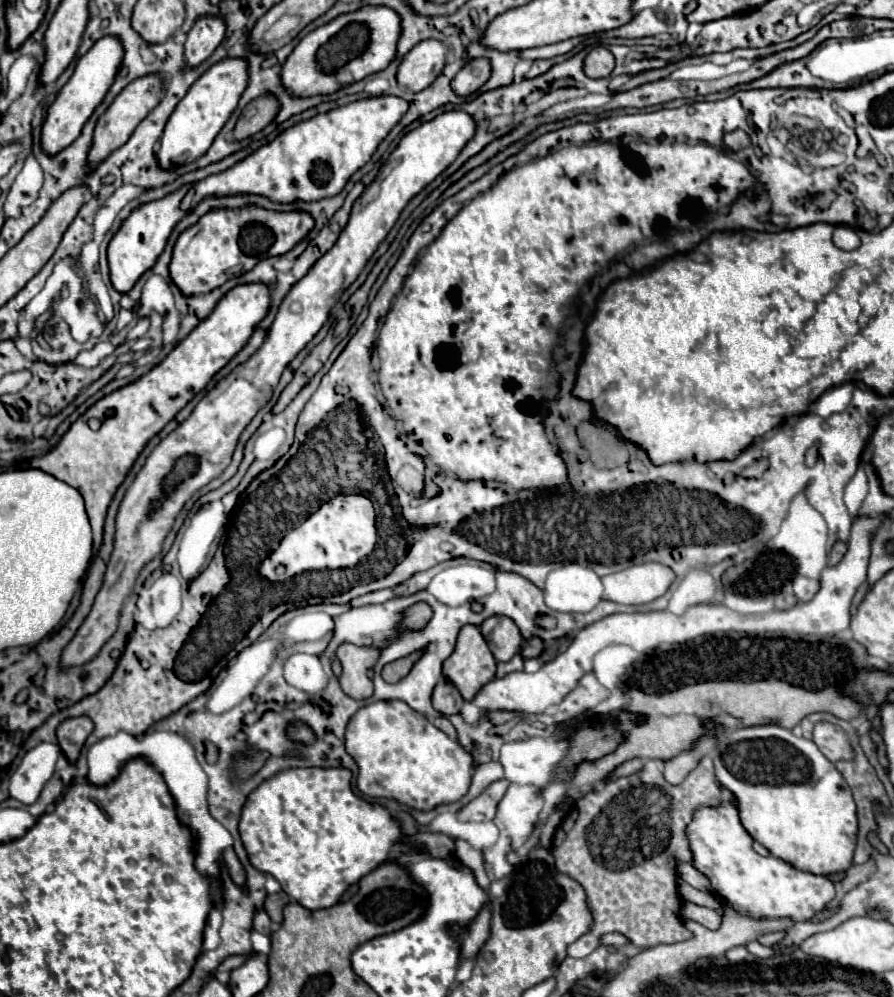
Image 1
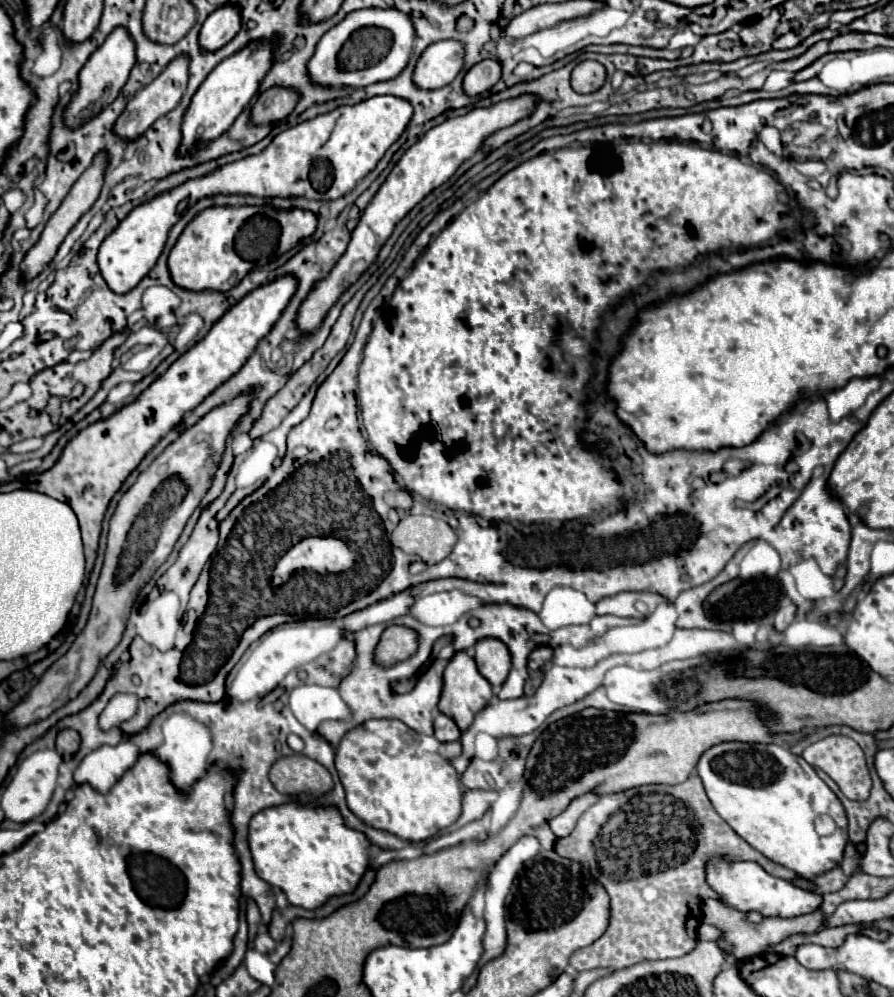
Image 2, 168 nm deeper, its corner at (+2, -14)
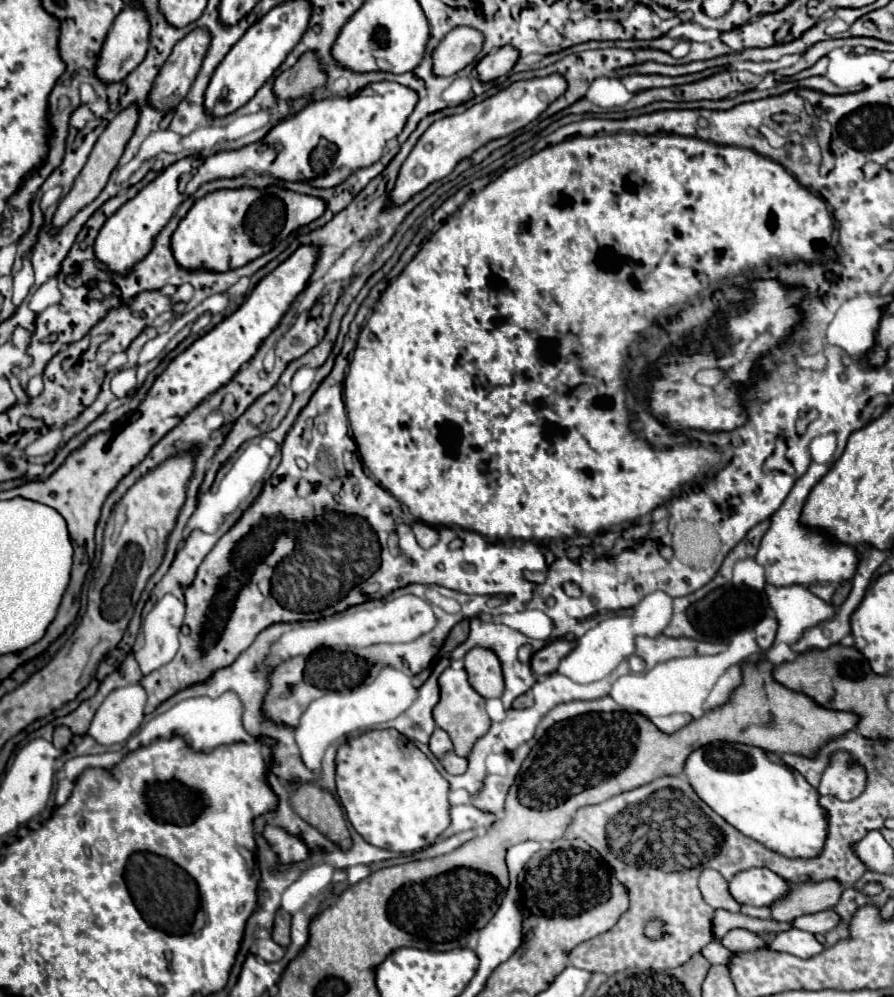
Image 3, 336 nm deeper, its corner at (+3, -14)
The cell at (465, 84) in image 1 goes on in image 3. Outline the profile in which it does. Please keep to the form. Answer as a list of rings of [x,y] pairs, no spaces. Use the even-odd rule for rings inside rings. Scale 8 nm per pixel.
[[[503,46],[503,48],[487,54],[477,64],[475,72],[481,82],[489,82],[489,80],[495,80],[495,78],[507,74],[515,66],[517,60],[519,60],[519,50],[513,46]]]

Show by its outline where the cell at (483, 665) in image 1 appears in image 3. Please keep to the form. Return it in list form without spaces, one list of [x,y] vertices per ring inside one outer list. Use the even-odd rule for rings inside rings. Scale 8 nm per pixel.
[[[449,666],[439,676],[439,688],[441,688],[441,700],[433,708],[433,720],[441,730],[445,730],[449,734],[453,748],[455,748],[455,754],[467,758],[469,752],[473,750],[473,744],[481,736],[485,736],[485,732],[491,726],[491,720],[485,712],[485,698],[477,696],[477,692],[473,692],[473,688],[469,688],[465,670],[457,668],[457,666]]]

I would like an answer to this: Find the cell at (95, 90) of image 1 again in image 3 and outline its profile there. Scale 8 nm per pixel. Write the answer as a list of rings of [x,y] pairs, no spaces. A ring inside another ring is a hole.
[[[131,2],[129,6],[125,6],[115,18],[107,34],[107,40],[103,44],[103,50],[97,62],[97,76],[103,82],[121,82],[131,70],[135,70],[143,62],[149,48],[149,34],[151,34],[151,24],[149,24],[147,10],[139,2]]]

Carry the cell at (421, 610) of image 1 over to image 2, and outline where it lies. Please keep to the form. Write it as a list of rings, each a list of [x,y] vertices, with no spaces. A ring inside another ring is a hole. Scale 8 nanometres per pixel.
[[[392,624],[384,630],[374,650],[374,662],[390,668],[398,662],[408,660],[416,652],[418,652],[418,634],[408,626]]]

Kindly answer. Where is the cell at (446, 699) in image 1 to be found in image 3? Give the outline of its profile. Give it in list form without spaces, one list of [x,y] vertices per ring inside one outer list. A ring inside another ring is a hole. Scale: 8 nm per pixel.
[[[435,728],[435,732],[431,734],[431,740],[429,740],[429,750],[431,750],[433,756],[439,758],[439,760],[441,760],[447,752],[451,752],[451,750],[453,750],[453,744],[451,744],[447,732],[443,732],[441,728]]]

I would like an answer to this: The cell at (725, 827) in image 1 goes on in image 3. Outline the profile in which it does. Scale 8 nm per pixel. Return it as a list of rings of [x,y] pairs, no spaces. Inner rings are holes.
[[[749,868],[733,876],[729,890],[739,904],[771,906],[773,900],[785,896],[789,888],[787,882],[769,868]]]

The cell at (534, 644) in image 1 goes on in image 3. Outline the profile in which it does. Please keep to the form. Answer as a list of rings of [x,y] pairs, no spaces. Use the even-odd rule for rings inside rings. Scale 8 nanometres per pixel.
[[[559,638],[559,640],[553,640],[553,642],[545,644],[531,658],[533,672],[541,674],[541,676],[553,674],[557,670],[557,666],[559,666],[561,658],[565,658],[573,648],[575,648],[575,640],[573,638]]]

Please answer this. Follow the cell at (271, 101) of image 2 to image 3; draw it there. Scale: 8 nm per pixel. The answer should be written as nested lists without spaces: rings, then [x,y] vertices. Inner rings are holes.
[[[305,52],[289,70],[281,72],[275,80],[275,94],[279,102],[289,98],[301,98],[321,86],[325,86],[327,74],[321,68],[321,60],[315,52]]]

